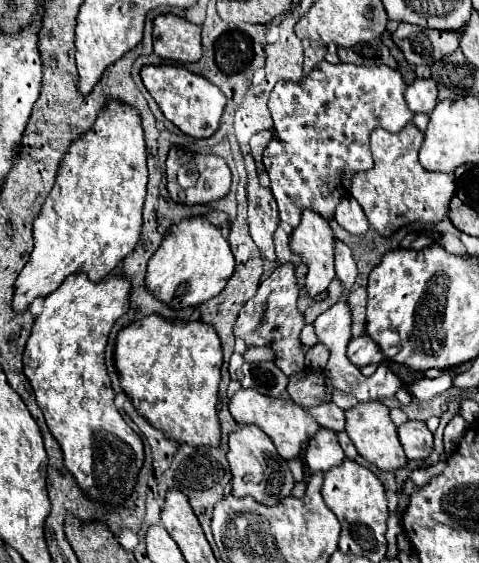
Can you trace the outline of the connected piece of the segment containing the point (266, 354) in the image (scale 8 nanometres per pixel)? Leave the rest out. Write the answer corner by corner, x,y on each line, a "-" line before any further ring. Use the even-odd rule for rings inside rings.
247,348
245,354
243,354
243,358
247,362
263,362
263,360
275,360
273,354
275,352
271,348

